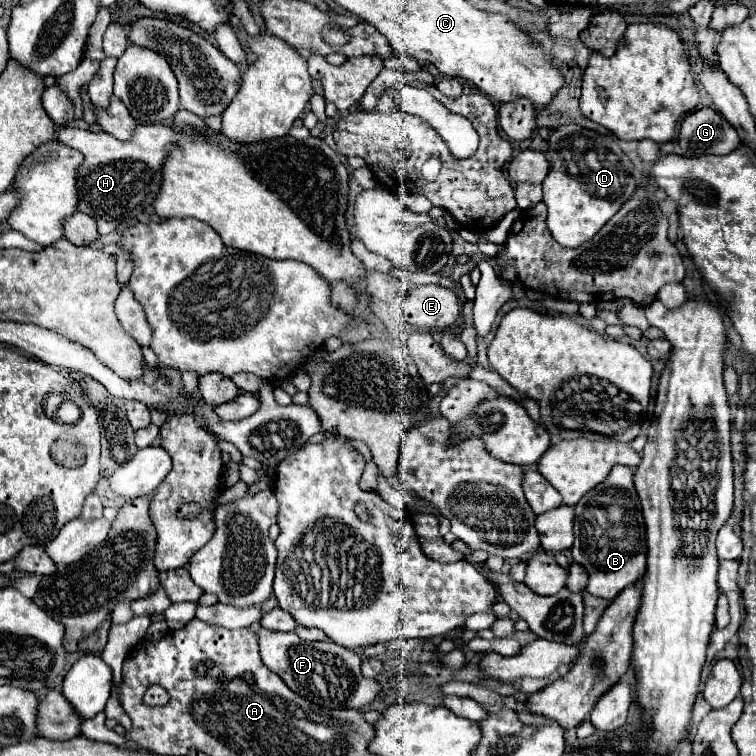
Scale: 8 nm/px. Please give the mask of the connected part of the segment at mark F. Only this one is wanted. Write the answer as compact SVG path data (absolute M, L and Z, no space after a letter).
M263 625L257 629L257 637L263 663L273 673L277 673L295 693L317 703L319 707L361 709L369 705L381 691L379 683L361 675L361 659L351 649L345 649L337 643L301 645L301 639L295 631L269 631Z

